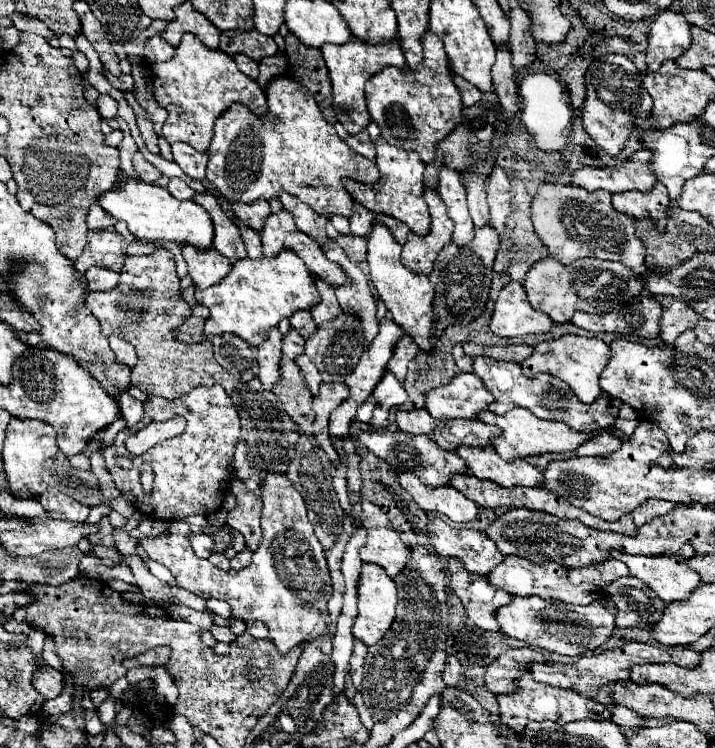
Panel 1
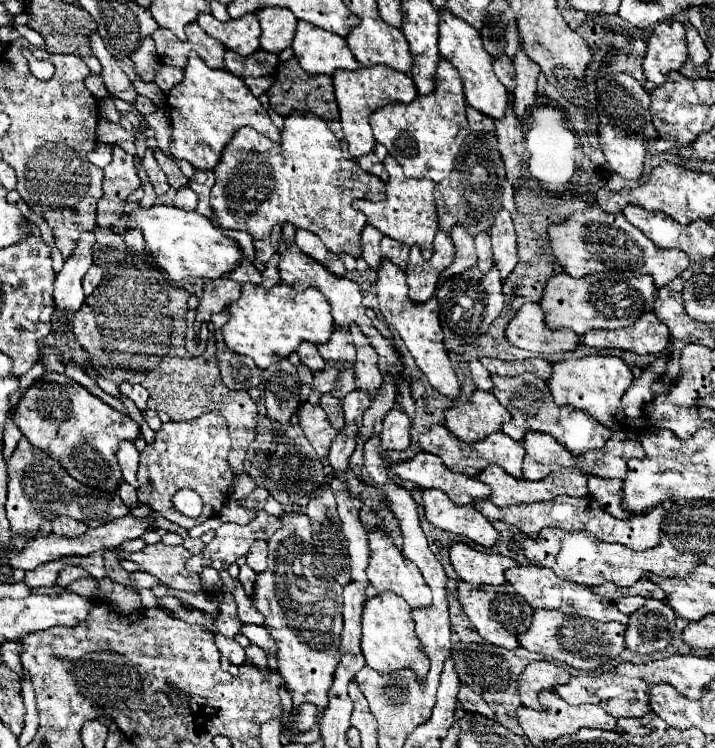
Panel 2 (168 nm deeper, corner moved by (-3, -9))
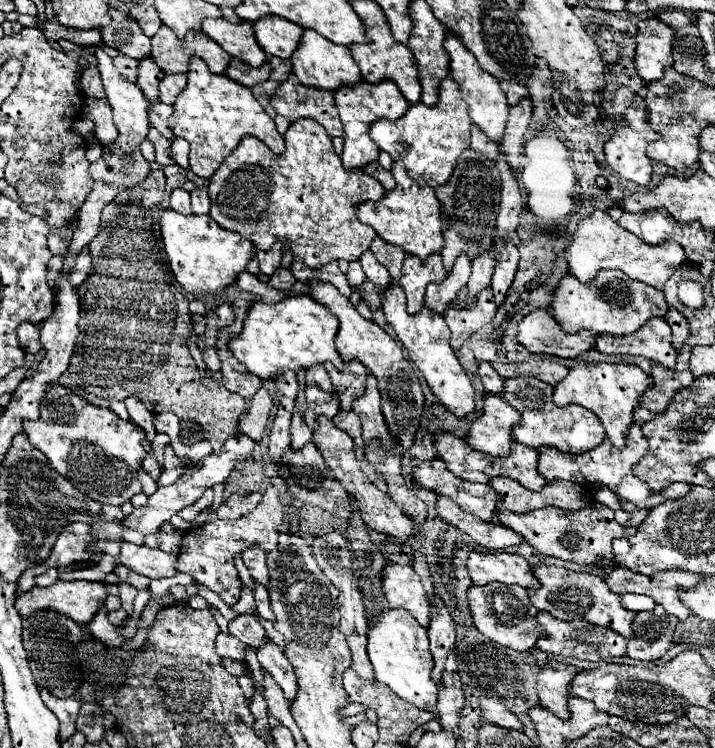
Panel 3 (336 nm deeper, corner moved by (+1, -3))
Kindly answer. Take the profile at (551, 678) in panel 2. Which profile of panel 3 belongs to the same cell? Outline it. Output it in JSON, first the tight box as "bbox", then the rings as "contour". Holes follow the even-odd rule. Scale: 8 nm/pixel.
{"bbox":[536,661,576,719],"contour":[[[548,661],[546,665],[542,665],[536,679],[540,707],[552,711],[560,719],[568,719],[568,683],[576,673],[576,667],[564,661]]]}

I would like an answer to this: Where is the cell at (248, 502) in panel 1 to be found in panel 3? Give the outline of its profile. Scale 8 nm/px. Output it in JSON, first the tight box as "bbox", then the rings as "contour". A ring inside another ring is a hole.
{"bbox":[242,549,268,587],"contour":[[[246,549],[242,553],[242,559],[244,559],[244,563],[246,563],[246,567],[248,567],[250,575],[252,575],[252,579],[268,587],[268,569],[266,569],[266,555],[264,555],[264,551],[262,549],[260,551]]]}

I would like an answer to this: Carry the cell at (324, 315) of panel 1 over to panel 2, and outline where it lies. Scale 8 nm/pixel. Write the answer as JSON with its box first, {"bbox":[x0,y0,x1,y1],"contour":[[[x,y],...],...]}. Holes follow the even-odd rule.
{"bbox":[318,329,356,367],"contour":[[[334,329],[330,341],[326,345],[318,345],[318,351],[326,363],[354,367],[356,363],[356,349],[352,343],[352,335],[346,329]]]}

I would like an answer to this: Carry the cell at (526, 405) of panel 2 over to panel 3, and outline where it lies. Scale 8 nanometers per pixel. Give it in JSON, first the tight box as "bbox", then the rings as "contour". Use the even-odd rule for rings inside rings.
{"bbox":[500,377,606,453],"contour":[[[536,377],[504,379],[504,393],[500,393],[500,397],[520,411],[522,421],[512,427],[512,437],[528,447],[538,449],[542,445],[550,445],[564,453],[584,453],[598,447],[606,437],[600,419],[592,411],[582,405],[556,407],[552,401],[552,385]]]}

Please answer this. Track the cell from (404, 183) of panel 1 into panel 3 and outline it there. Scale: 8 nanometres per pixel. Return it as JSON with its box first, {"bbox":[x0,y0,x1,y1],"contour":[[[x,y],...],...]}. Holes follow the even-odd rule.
{"bbox":[356,163,444,261],"contour":[[[394,163],[390,173],[396,179],[396,187],[392,191],[386,191],[386,195],[380,201],[364,201],[364,203],[356,205],[358,219],[362,223],[374,227],[376,233],[384,241],[398,245],[406,253],[412,253],[424,261],[428,255],[432,255],[444,247],[440,201],[436,199],[432,187],[428,187],[428,185],[420,187],[412,177],[408,177],[404,165]]]}

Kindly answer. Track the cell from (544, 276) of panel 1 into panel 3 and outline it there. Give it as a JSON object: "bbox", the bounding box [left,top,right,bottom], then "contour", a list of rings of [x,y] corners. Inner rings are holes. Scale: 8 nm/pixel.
{"bbox":[548,269,668,335],"contour":[[[604,269],[588,283],[576,281],[574,275],[564,275],[554,289],[548,311],[566,333],[590,329],[594,333],[630,335],[638,331],[650,317],[664,317],[668,313],[668,305],[662,291],[650,289],[648,285],[626,277],[626,273],[620,269]]]}

